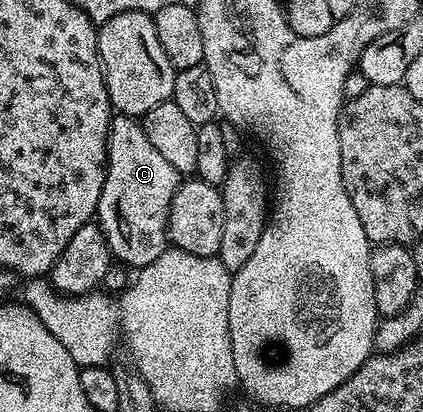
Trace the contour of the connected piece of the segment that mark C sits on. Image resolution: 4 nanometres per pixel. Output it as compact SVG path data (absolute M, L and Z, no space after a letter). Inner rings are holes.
M121 115L111 116L106 144L104 191L100 191L96 224L115 262L139 270L166 252L168 211L179 184L180 174L176 167L167 163L157 153L156 147L148 143L148 135L144 135L141 120Z

